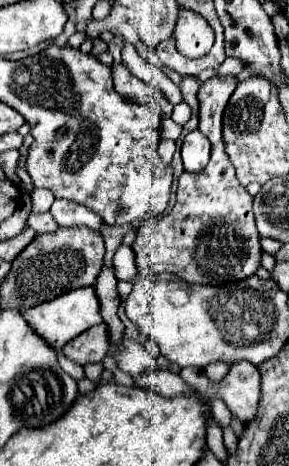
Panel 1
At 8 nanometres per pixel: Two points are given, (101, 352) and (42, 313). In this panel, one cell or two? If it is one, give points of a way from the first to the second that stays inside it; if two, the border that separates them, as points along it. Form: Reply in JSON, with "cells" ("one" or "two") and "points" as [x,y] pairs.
{"cells":"two","points":[[62,349],[67,342],[73,341],[73,338],[81,335],[85,330],[101,324],[102,321]]}

